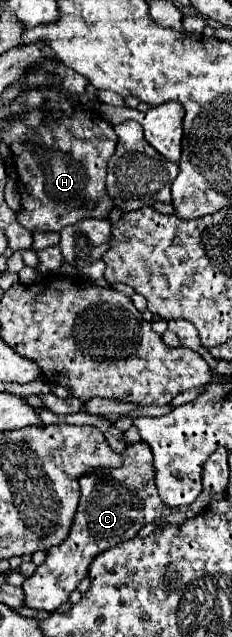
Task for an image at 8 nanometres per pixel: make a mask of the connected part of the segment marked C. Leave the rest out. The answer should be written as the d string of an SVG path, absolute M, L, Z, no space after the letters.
M145 442L127 444L121 456L121 468L81 478L81 502L67 540L59 546L53 546L47 554L47 560L37 566L35 574L21 586L25 594L23 604L27 608L55 612L63 602L69 600L69 594L77 588L79 580L87 576L89 562L97 554L105 552L111 546L117 546L119 542L135 538L145 524L151 524L157 516L167 516L173 512L159 498L151 448Z

